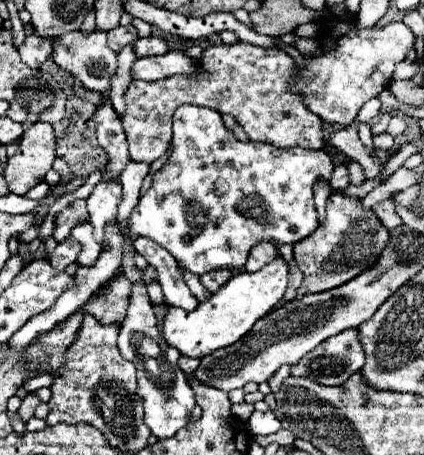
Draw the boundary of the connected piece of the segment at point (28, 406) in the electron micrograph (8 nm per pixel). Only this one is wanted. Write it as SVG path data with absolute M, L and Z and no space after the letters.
M28 393L28 395L24 397L24 401L22 401L22 407L18 409L18 415L20 415L24 421L28 421L28 419L34 415L34 409L36 409L38 403L40 403L38 395L36 395L36 393Z

